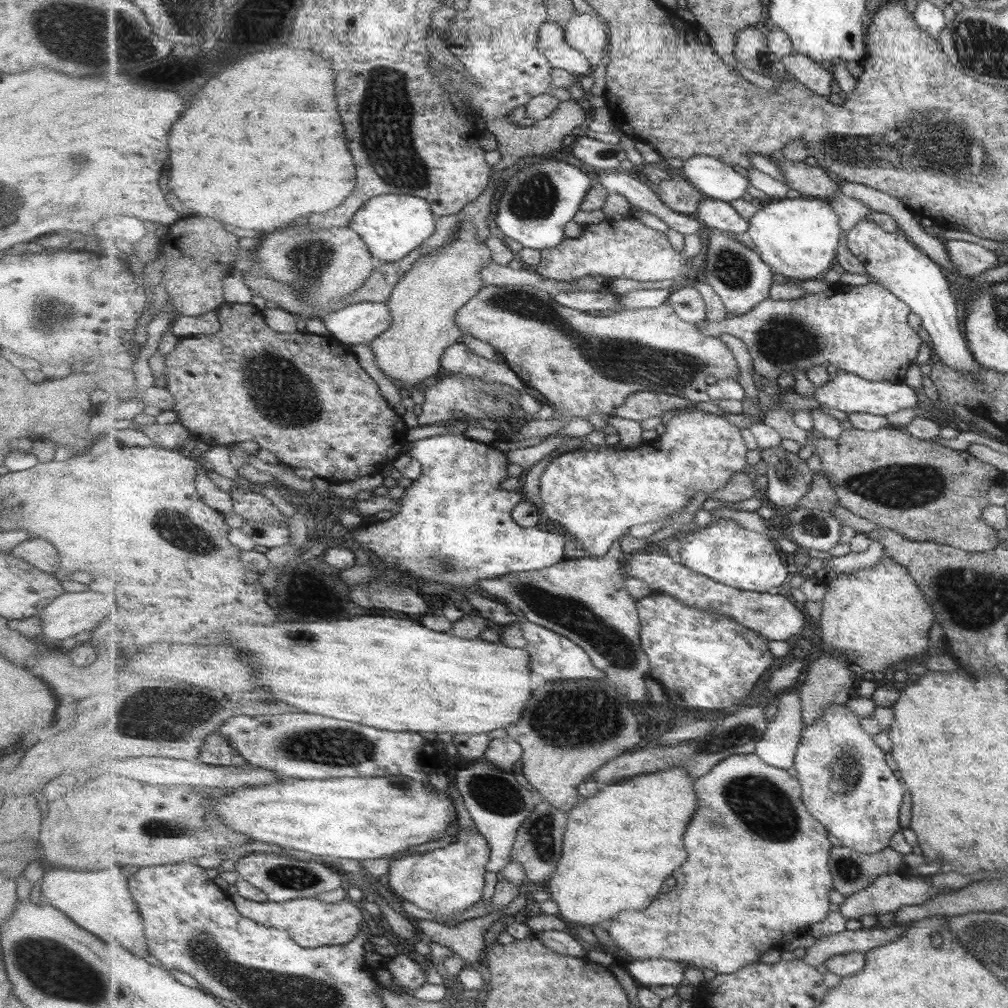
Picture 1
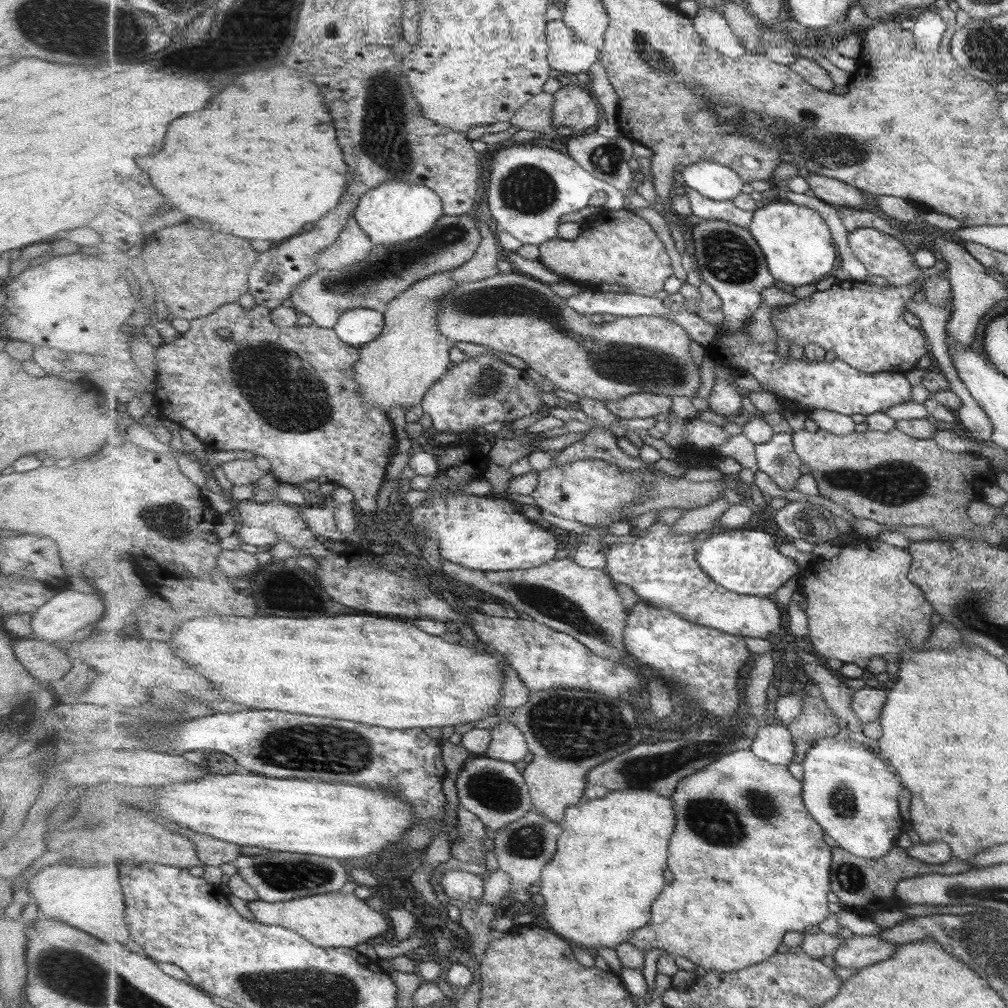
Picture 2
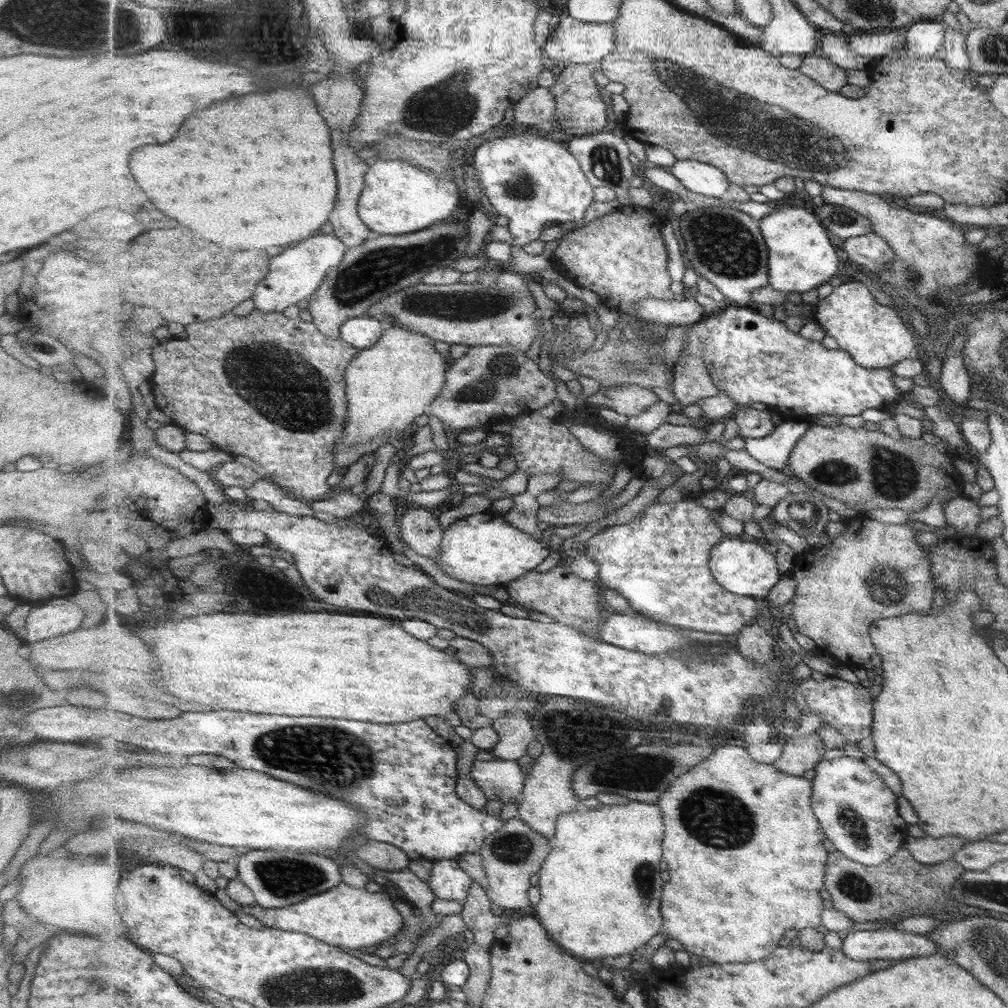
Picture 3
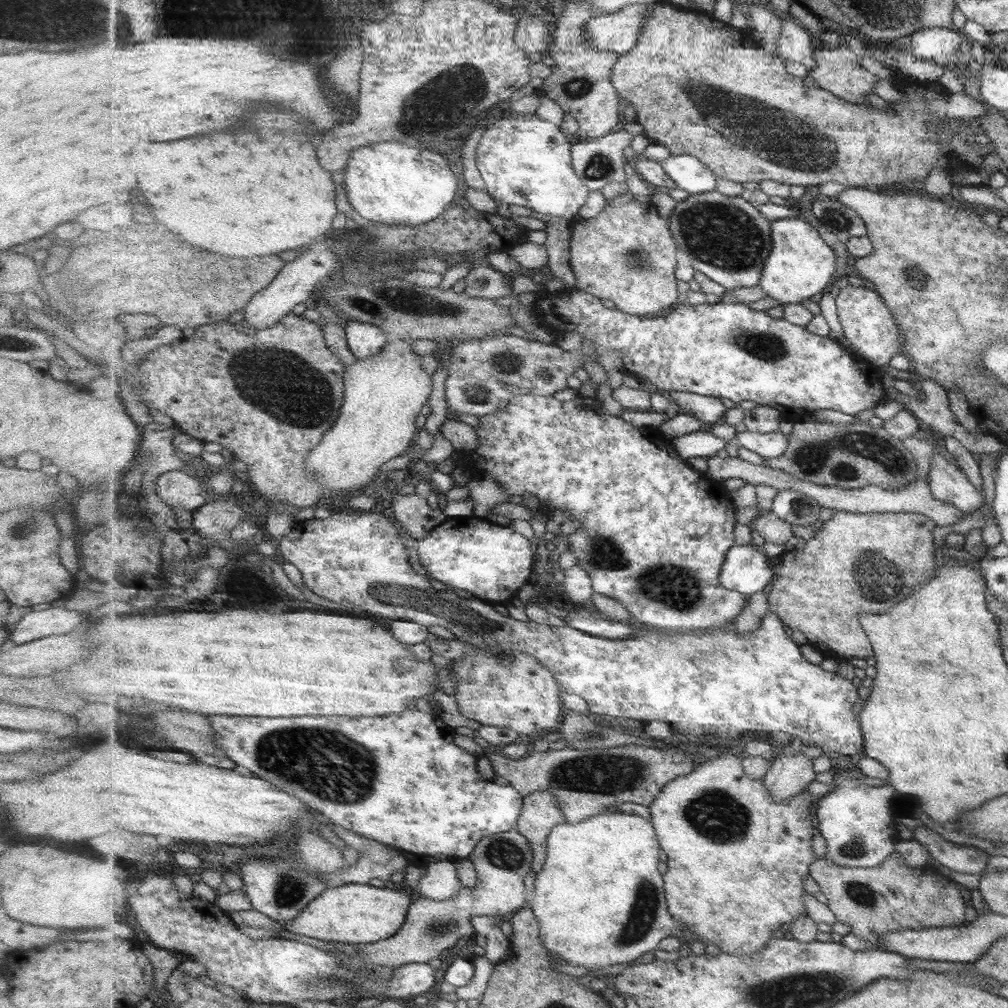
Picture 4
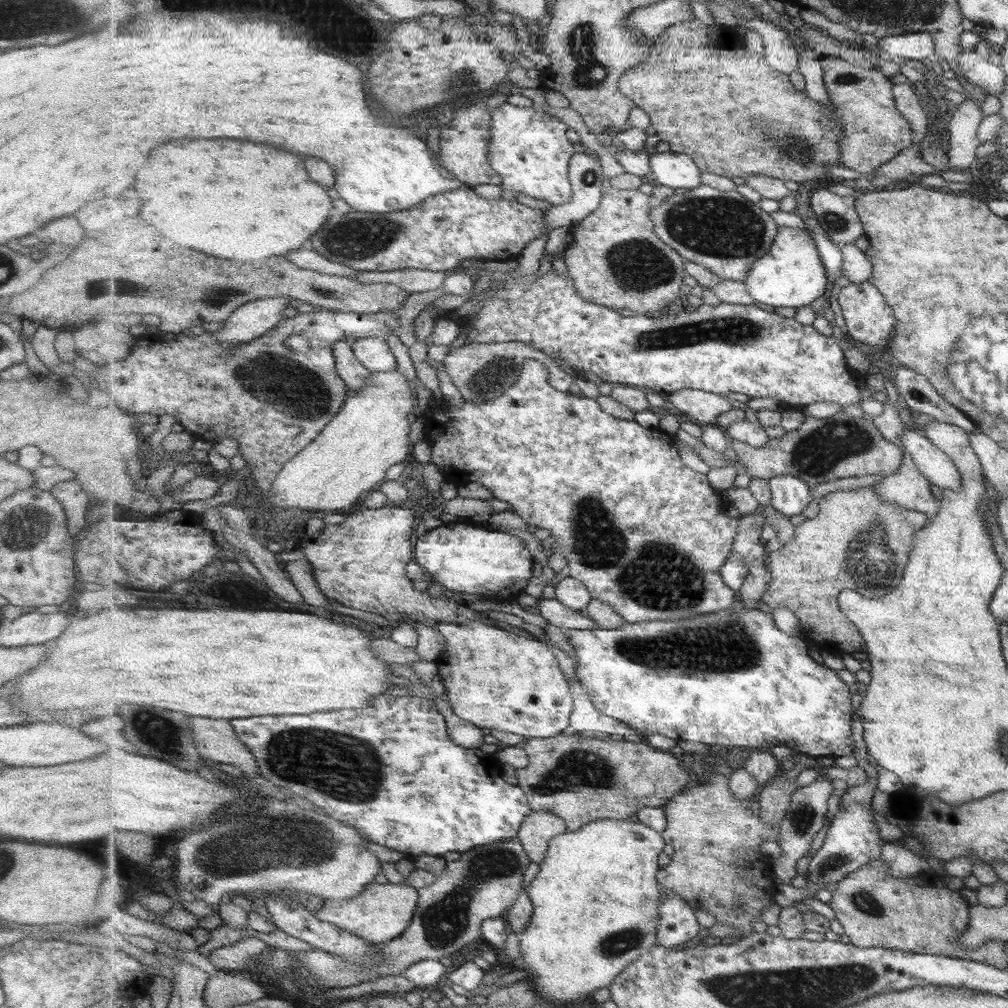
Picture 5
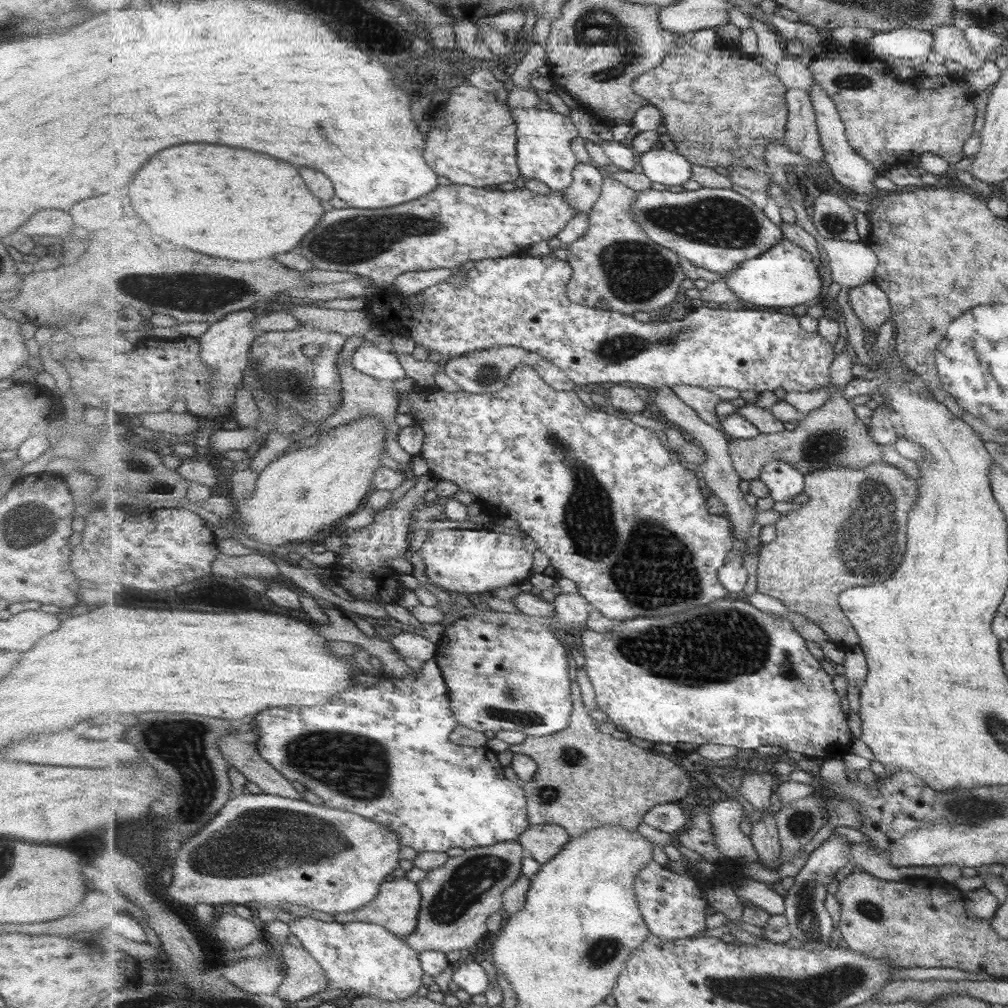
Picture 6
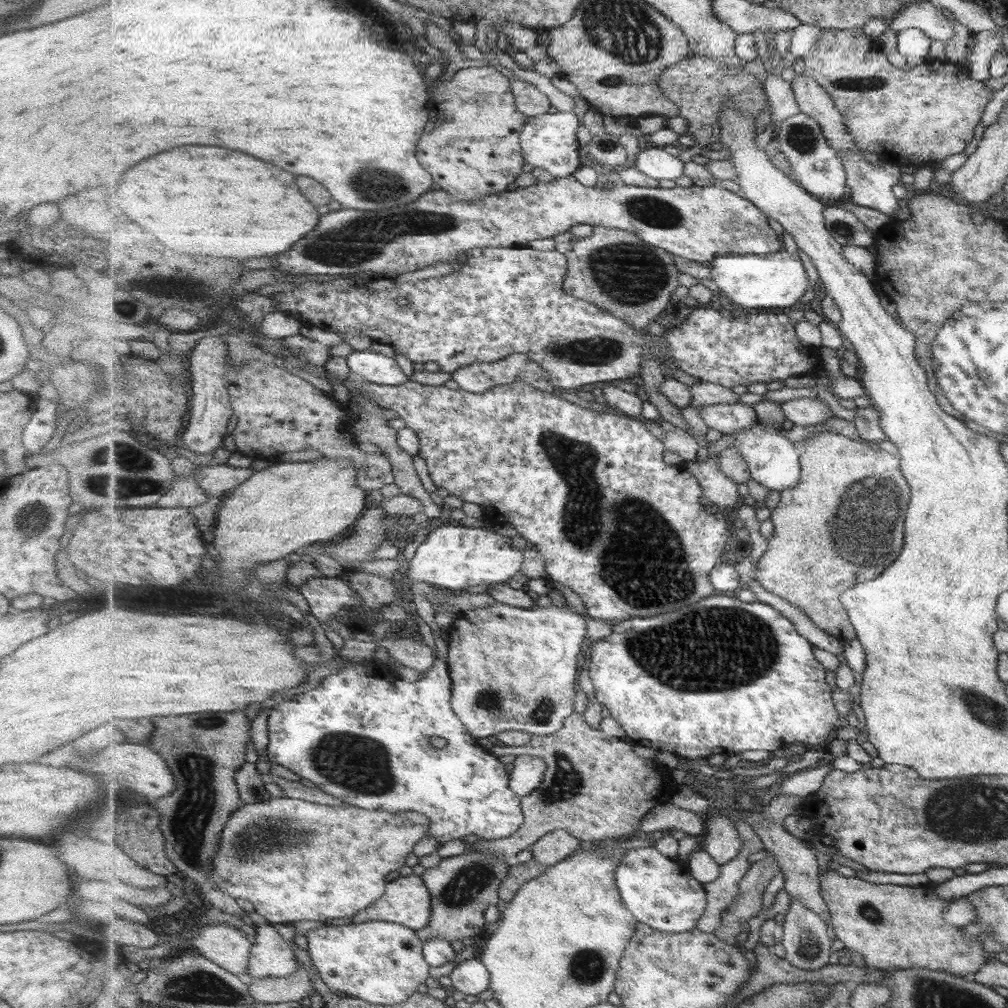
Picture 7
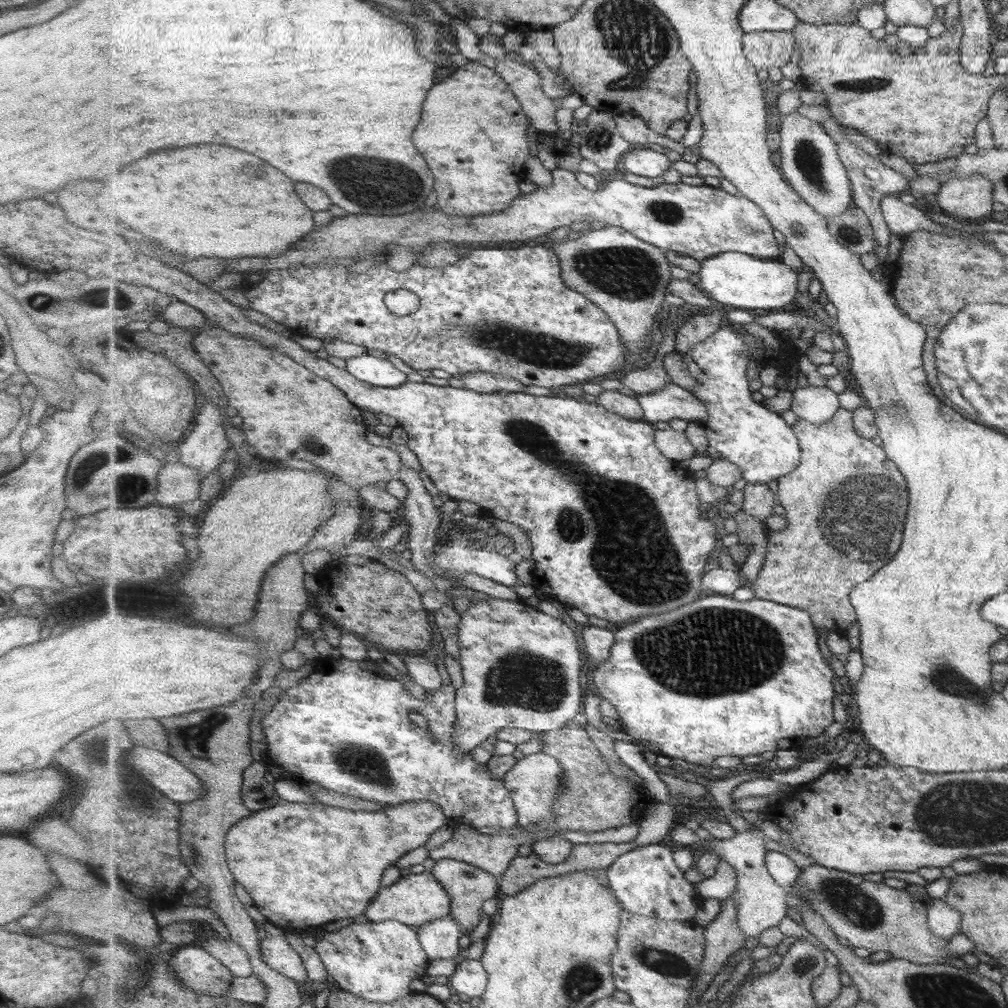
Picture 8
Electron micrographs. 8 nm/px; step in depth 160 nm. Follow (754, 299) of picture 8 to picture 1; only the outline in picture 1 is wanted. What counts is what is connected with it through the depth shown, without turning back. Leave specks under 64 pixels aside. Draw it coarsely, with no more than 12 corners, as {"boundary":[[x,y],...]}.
{"boundary":[[781,198],[750,220],[762,259],[791,280],[837,262],[830,200]]}

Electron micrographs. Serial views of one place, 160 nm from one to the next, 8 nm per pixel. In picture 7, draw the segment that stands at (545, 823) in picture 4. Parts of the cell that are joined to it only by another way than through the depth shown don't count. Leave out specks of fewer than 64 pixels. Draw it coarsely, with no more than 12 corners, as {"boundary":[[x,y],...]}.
{"boundary":[[566,830],[542,836],[531,851],[549,868],[567,860],[581,842]]}

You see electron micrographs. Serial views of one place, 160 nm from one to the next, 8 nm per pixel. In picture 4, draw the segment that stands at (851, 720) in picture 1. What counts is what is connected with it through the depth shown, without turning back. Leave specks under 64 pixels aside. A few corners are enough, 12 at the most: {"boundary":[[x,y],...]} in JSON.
{"boundary":[[833,773],[815,808],[827,860],[880,866],[901,840],[890,785]]}

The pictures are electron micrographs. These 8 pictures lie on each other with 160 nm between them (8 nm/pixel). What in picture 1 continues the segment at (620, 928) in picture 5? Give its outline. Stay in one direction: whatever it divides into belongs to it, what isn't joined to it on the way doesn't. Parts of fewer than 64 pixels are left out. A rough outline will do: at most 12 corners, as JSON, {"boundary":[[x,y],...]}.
{"boundary":[[696,778],[569,811],[548,887],[570,931],[647,908],[687,861]]}

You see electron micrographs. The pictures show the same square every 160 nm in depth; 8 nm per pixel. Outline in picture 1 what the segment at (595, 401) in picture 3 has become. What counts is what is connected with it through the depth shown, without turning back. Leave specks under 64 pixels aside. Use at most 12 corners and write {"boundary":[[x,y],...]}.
{"boundary":[[637,392],[614,414],[647,420],[694,406],[680,396]]}

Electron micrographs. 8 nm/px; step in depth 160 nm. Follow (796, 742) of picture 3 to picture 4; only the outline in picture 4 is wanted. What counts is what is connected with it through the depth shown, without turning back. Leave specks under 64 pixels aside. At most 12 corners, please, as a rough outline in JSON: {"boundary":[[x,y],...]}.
{"boundary":[[778,754],[764,781],[780,803],[815,780],[812,760]]}

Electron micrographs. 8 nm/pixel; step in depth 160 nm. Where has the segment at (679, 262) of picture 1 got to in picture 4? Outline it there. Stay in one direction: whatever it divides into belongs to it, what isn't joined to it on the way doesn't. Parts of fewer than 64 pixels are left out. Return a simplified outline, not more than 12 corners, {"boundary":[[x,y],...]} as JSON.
{"boundary":[[652,203],[573,222],[578,288],[633,316],[679,303]]}

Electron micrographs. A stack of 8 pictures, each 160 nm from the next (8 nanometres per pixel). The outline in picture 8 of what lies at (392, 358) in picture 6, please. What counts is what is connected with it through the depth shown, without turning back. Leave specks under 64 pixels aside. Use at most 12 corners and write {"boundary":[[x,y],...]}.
{"boundary":[[369,353],[346,360],[355,378],[377,387],[399,388],[408,374]]}

